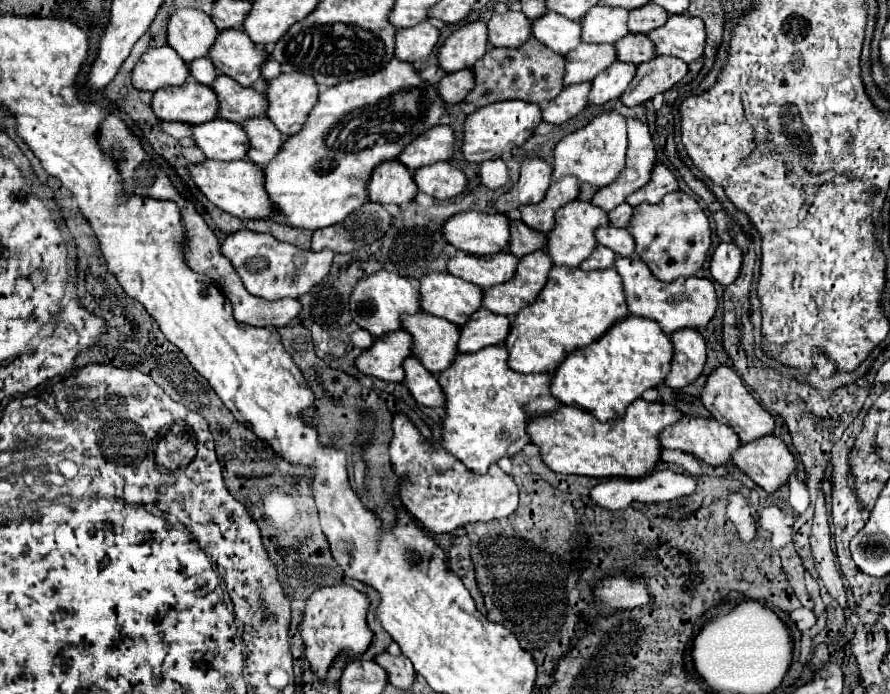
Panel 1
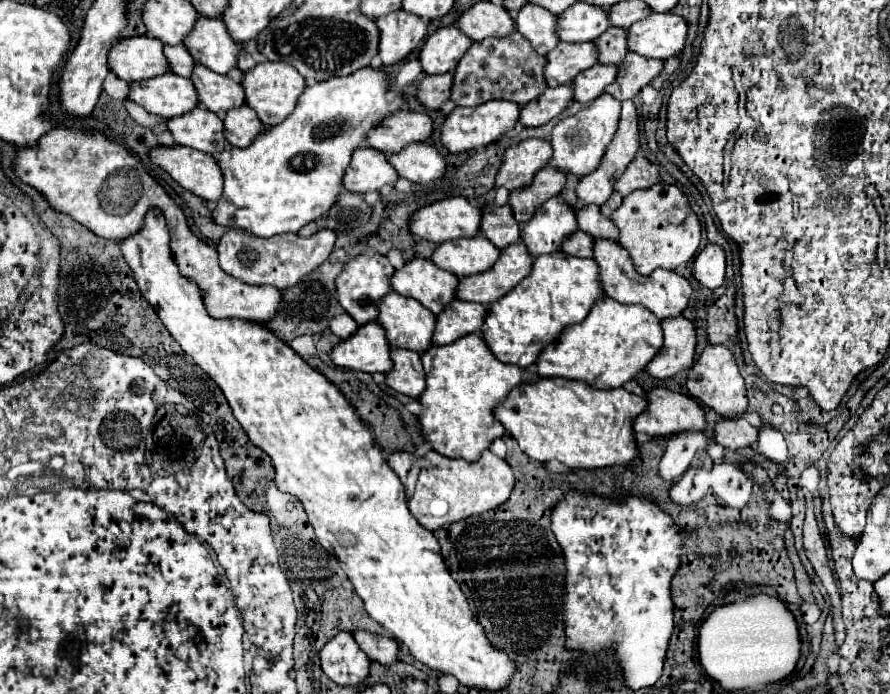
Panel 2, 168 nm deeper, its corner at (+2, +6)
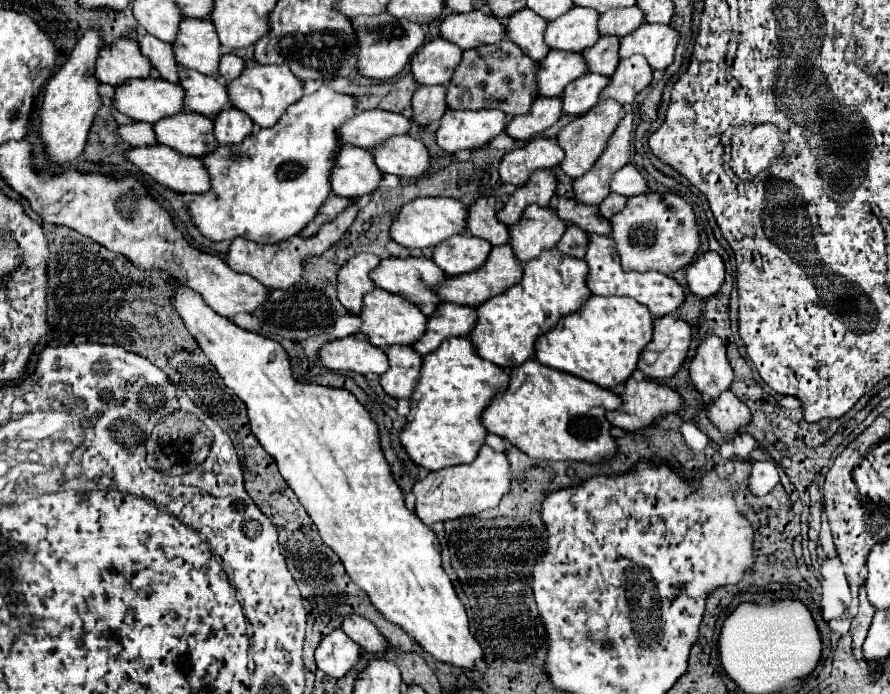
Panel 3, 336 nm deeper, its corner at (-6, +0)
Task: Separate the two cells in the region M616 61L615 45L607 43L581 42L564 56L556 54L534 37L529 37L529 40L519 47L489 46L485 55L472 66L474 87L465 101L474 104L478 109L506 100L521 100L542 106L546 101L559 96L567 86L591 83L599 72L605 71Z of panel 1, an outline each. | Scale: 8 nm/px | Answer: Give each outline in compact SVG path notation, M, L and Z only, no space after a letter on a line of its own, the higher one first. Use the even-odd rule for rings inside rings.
M529 37L529 40L519 47L489 46L485 55L473 64L472 72L474 87L465 101L474 104L478 109L506 100L521 100L542 106L546 101L559 96L566 88L563 83L565 57L545 47L534 37Z
M581 42L573 51L564 54L565 74L563 83L567 86L590 82L599 72L605 71L617 61L614 44L589 44Z

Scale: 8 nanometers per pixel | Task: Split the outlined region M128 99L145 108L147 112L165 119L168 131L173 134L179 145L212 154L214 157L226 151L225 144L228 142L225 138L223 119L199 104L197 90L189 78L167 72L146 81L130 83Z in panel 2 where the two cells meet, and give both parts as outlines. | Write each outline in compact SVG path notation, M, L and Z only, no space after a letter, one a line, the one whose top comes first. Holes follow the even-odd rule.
M174 72L130 83L128 99L165 120L188 114L200 105L193 82Z
M203 105L197 106L188 114L165 121L168 131L181 146L200 150L214 157L226 151L225 144L228 142L225 138L223 119Z

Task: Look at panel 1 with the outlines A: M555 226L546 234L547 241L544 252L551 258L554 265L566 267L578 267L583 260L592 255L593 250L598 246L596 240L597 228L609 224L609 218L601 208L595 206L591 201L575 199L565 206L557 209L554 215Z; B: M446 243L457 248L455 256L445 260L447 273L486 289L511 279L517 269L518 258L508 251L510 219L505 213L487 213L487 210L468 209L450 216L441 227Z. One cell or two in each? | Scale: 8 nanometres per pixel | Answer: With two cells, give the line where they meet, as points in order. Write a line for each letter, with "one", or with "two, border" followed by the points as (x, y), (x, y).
A: one
B: two, border (457, 249), (475, 255), (489, 255), (501, 250), (507, 251)

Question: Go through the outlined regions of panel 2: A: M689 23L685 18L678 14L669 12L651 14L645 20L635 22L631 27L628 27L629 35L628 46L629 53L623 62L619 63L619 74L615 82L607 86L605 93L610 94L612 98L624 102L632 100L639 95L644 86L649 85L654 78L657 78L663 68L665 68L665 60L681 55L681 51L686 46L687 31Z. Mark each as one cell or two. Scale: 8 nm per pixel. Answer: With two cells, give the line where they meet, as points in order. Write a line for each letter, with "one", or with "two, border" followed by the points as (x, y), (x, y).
A: two, border (630, 51), (634, 51), (644, 57), (657, 57), (664, 60)

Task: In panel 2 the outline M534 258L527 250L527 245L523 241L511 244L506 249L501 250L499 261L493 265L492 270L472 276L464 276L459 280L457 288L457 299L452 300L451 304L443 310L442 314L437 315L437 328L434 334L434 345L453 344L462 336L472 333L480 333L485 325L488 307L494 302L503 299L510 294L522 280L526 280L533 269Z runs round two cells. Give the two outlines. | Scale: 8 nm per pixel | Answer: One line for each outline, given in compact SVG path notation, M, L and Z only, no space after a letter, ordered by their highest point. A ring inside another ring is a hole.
M523 241L501 250L499 261L492 270L459 280L457 299L490 307L494 302L510 294L533 269L534 258Z
M455 299L437 315L434 345L453 344L462 336L480 333L485 325L488 307L473 302Z

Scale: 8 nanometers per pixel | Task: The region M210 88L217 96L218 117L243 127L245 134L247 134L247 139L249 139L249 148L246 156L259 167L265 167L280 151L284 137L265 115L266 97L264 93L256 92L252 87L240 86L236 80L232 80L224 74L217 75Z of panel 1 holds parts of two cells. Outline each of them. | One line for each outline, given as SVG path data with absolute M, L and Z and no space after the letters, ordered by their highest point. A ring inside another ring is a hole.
M224 74L217 75L211 87L218 101L218 117L234 124L244 123L248 118L266 116L266 97L252 87L240 86Z
M267 115L248 118L240 125L249 139L246 156L259 167L265 167L280 151L284 137Z

